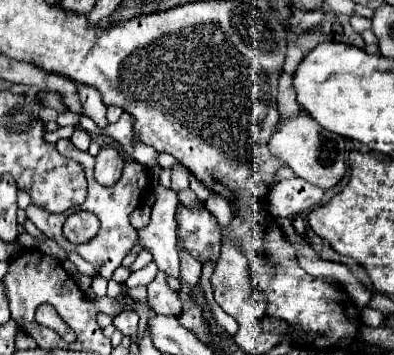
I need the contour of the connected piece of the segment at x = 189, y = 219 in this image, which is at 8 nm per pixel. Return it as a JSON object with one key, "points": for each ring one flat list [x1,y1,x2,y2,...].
{"points":[[177,207,179,239,185,249,201,257,201,261,217,259,221,247,221,227,207,209,187,209]]}

